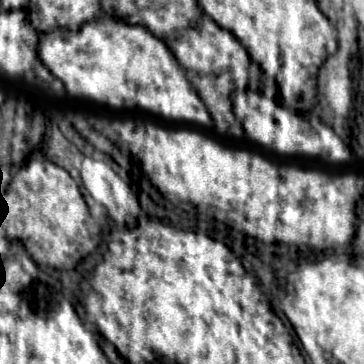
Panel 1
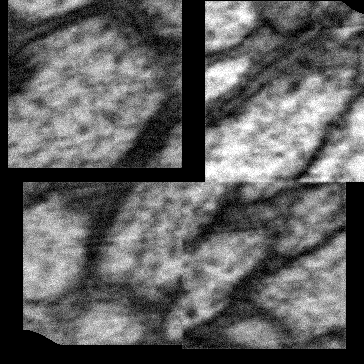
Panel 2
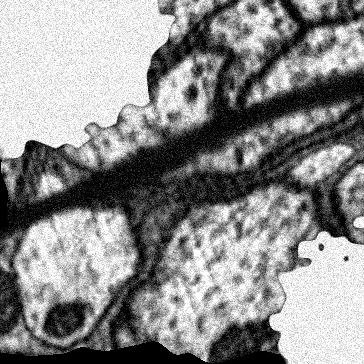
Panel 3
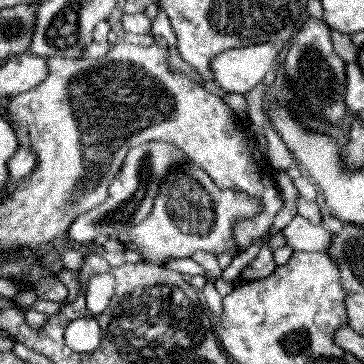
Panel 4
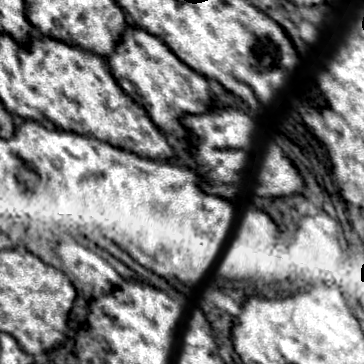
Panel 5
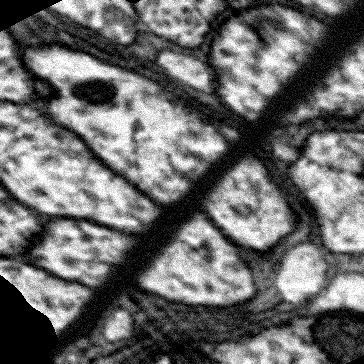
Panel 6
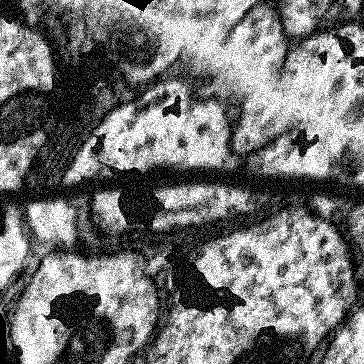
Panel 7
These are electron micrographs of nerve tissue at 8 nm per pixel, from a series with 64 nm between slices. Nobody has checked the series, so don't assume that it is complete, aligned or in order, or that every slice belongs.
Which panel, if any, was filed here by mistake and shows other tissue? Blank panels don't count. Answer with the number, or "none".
4

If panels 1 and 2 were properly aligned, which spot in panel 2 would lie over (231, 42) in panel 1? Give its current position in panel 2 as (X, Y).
(314, 243)

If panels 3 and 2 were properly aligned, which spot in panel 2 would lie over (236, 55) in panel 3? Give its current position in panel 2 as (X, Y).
(283, 213)

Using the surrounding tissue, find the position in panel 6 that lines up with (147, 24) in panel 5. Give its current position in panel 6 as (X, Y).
(46, 275)

